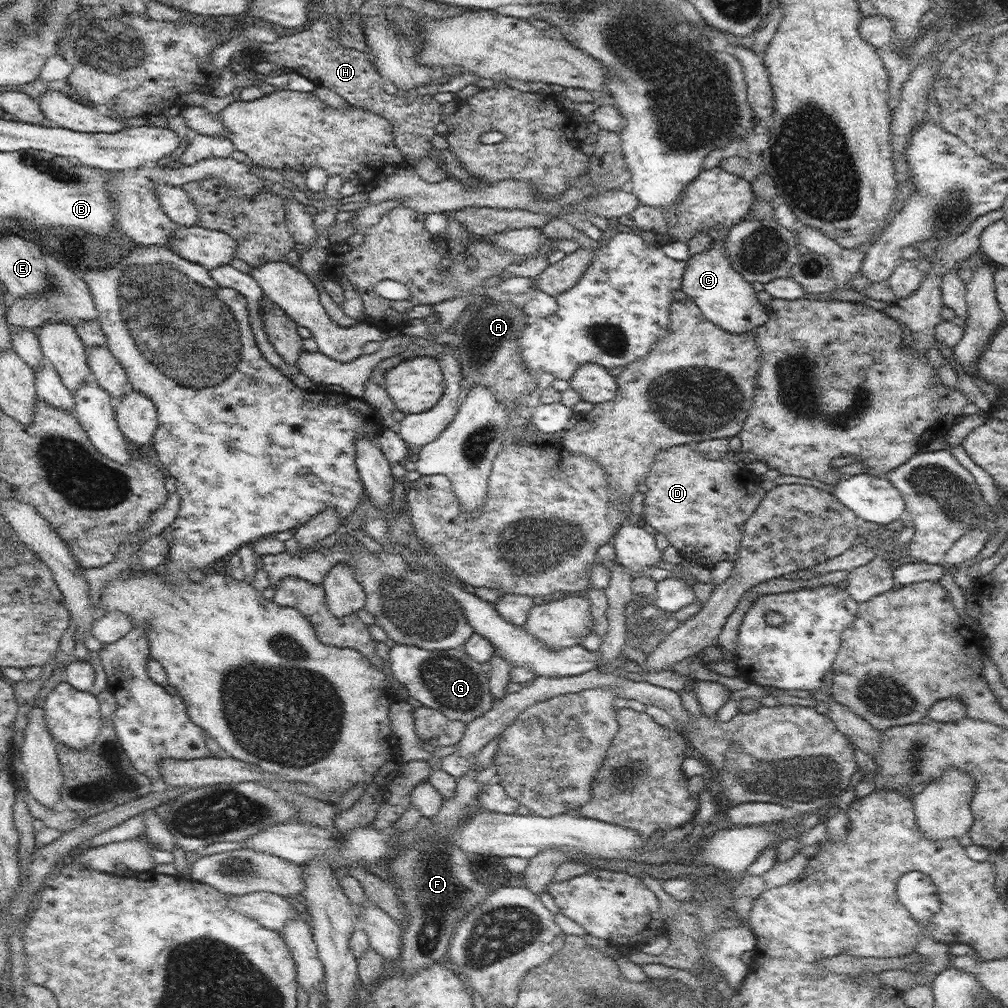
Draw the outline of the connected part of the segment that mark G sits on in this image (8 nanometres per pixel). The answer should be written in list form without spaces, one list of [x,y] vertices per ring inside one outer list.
[[[396,643],[389,650],[388,664],[394,678],[408,689],[412,698],[419,700],[423,706],[440,711],[450,720],[468,724],[492,708],[494,698],[489,687],[489,674],[482,671],[481,663],[468,656],[462,648],[426,650]]]

